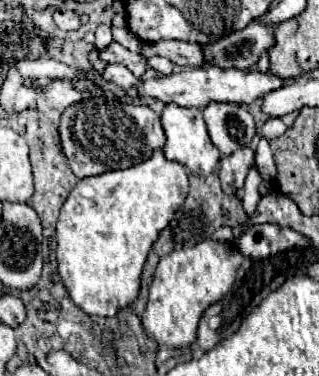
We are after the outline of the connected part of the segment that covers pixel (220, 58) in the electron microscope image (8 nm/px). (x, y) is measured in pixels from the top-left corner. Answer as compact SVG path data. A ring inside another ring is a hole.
M253 20L247 28L237 30L213 44L205 44L207 64L217 64L221 68L253 70L261 52L273 46L271 26L263 26Z

